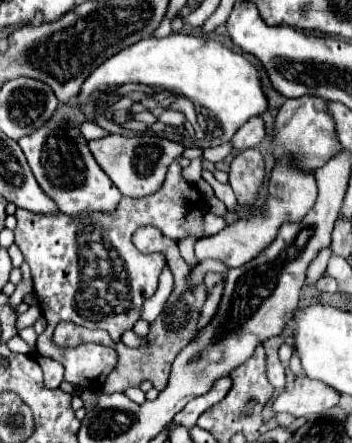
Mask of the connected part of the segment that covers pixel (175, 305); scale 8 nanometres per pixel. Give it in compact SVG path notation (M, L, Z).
M165 240L165 244L161 246L161 250L167 256L167 266L175 278L175 286L171 296L167 298L163 312L159 314L159 318L149 326L149 334L147 334L147 342L141 348L121 348L127 354L119 356L117 368L107 376L107 382L103 384L105 392L123 392L129 386L139 386L141 380L149 380L155 390L163 390L167 386L167 378L171 372L171 364L175 360L175 356L183 350L183 346L187 346L191 342L191 338L195 336L197 330L197 320L199 320L199 310L205 302L207 296L207 288L203 288L203 284L199 286L191 286L187 282L189 276L189 266L185 264L185 260L179 256L177 244L171 240Z

